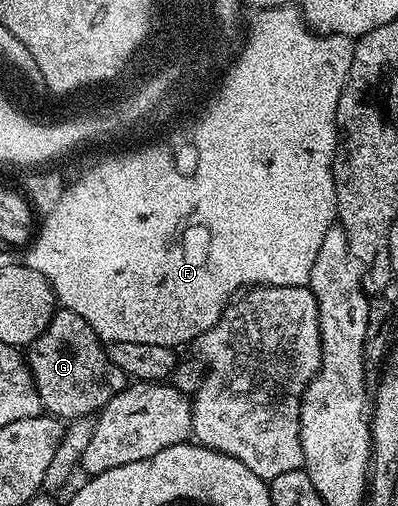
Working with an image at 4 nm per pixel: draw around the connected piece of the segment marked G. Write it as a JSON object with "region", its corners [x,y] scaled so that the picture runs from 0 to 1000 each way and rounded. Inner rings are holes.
{"region":[[[158,607],[143,609],[133,619],[106,662],[95,662],[95,670],[65,684],[65,711],[95,765],[95,781],[111,798],[111,816],[153,828],[231,824],[249,818],[251,810],[276,796],[276,789],[286,789],[286,781],[312,771],[317,759],[309,733],[271,708],[264,676],[231,652],[226,638],[206,630],[206,623]]]}

